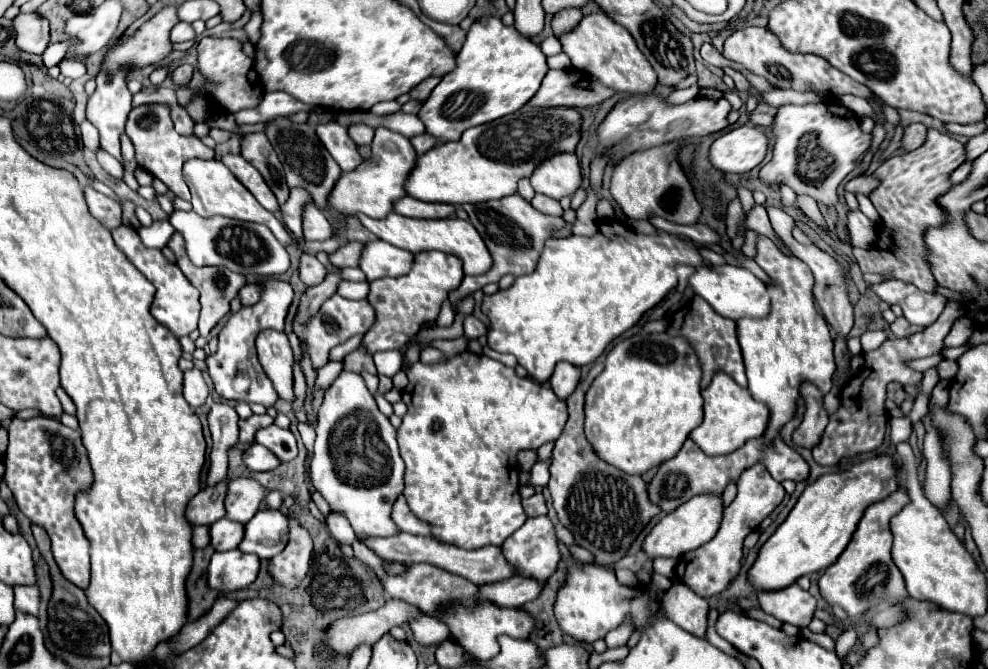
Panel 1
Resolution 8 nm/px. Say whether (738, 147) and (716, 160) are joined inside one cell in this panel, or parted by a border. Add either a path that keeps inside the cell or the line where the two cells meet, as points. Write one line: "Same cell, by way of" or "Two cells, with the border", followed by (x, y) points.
Same cell, by way of (733, 156)

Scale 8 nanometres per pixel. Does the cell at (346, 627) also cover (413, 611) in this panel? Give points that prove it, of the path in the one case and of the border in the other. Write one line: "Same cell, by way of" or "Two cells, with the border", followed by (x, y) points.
Same cell, by way of (381, 618)

